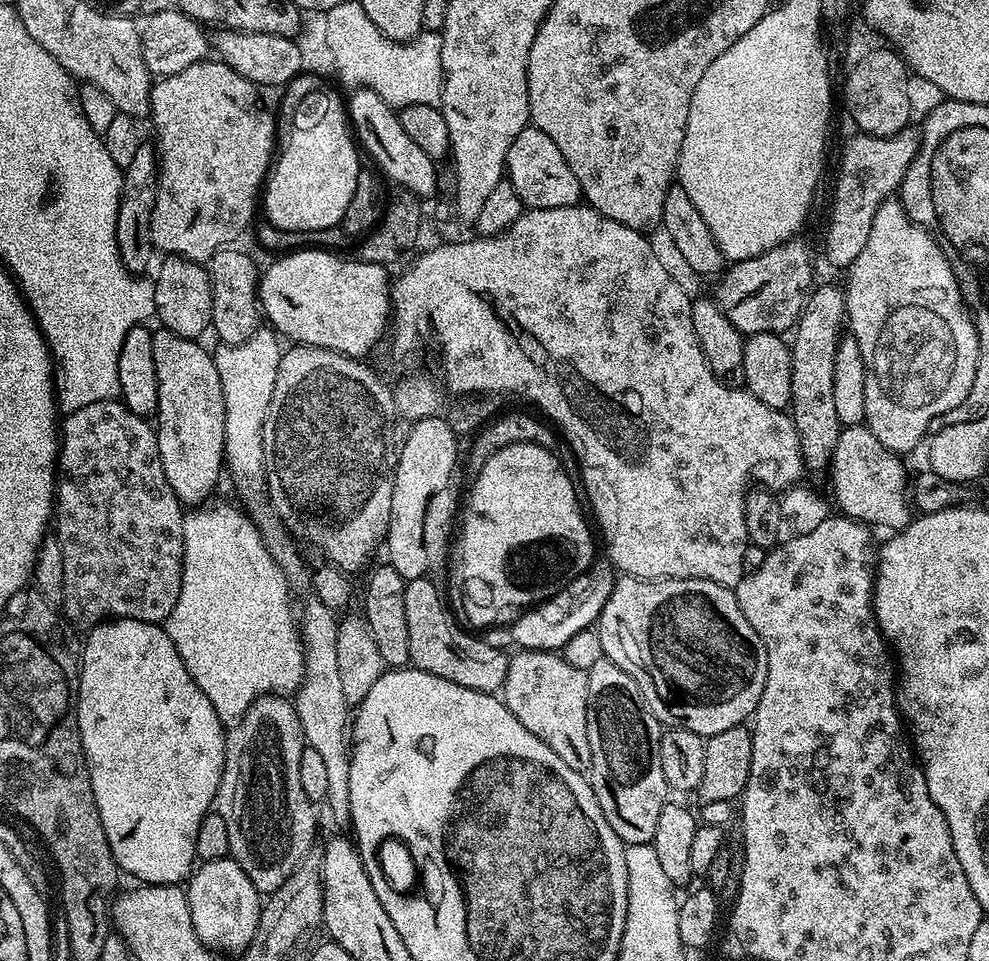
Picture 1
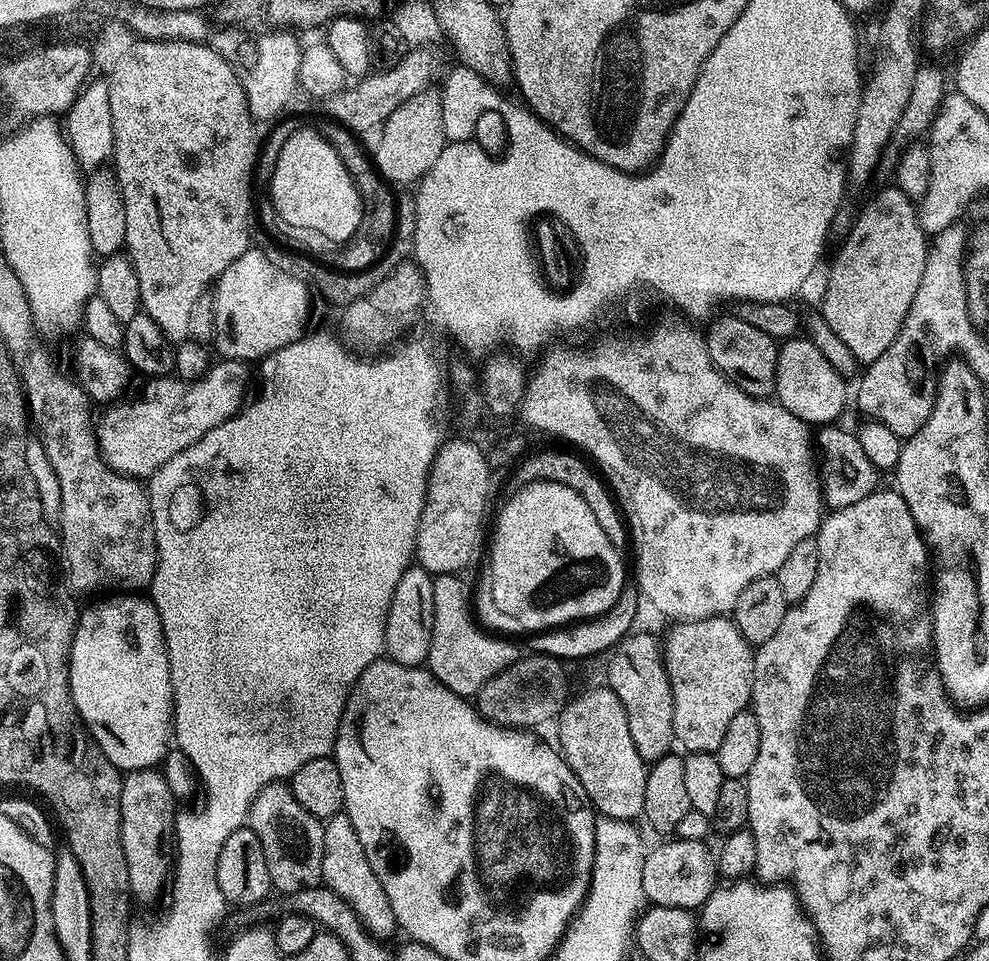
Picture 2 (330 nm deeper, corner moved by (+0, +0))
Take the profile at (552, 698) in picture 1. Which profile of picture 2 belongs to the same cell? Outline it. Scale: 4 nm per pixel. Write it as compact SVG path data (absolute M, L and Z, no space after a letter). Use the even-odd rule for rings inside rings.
M601 686L581 696L573 695L558 717L559 724L559 751L578 782L582 782L582 790L586 790L593 809L605 820L639 821L644 815L649 765L638 754L634 738L630 738L626 706L622 706L618 694Z

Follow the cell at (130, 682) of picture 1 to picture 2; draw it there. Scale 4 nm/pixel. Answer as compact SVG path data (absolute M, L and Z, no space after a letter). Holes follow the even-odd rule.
M112 594L79 613L68 659L72 701L96 744L121 770L155 768L163 761L174 736L172 726L172 683L158 610L144 594Z

